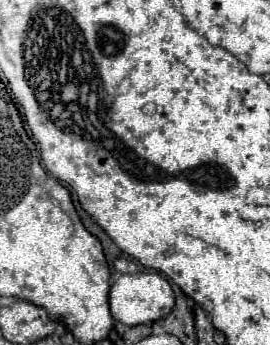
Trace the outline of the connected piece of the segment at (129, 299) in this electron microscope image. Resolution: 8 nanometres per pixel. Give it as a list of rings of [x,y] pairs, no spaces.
[[[139,271],[135,275],[121,275],[113,285],[109,293],[109,305],[111,305],[111,315],[115,321],[135,327],[143,323],[153,323],[161,317],[167,317],[175,305],[175,295],[169,285],[169,281],[159,275],[156,271]]]

